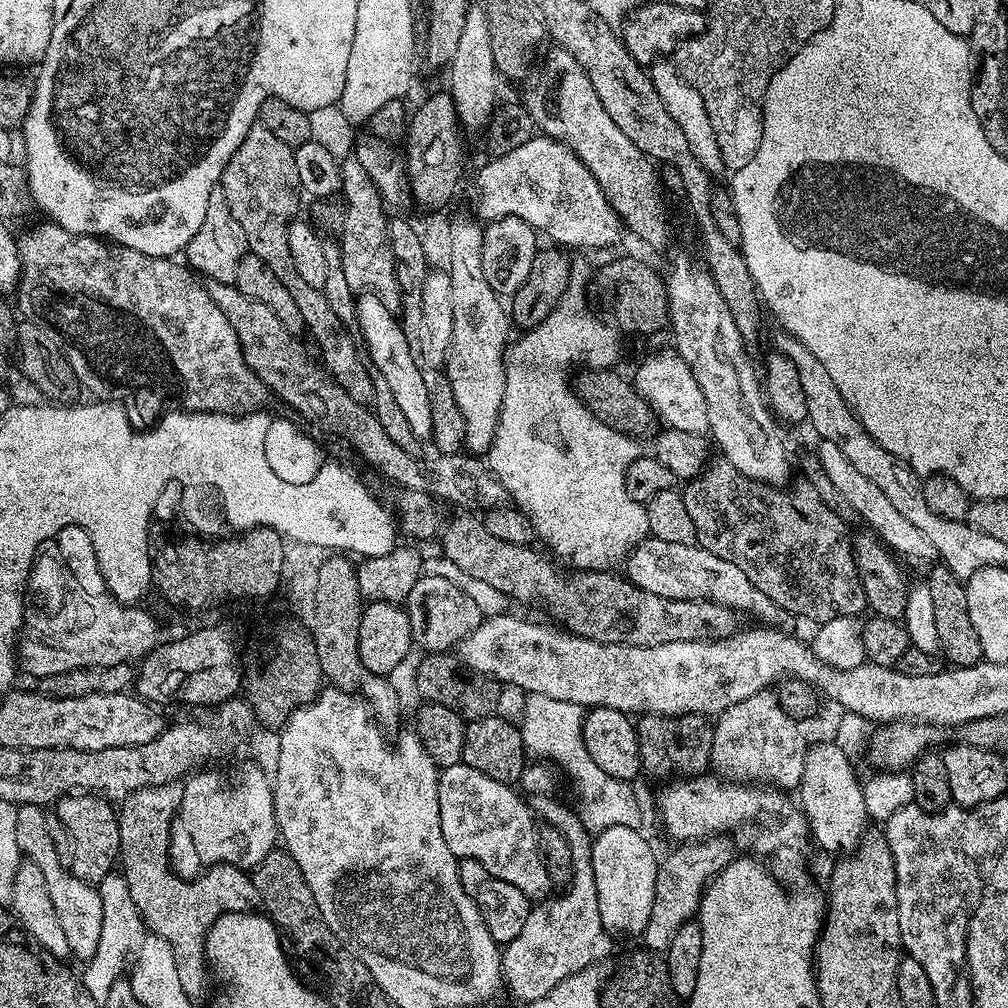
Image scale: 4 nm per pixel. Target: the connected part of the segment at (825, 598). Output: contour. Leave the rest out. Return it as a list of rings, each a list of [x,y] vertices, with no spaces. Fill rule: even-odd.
[[[723,458],[717,460],[711,461],[682,490],[686,510],[693,519],[697,545],[733,563],[762,594],[795,617],[802,616],[816,624],[837,620],[840,616],[859,617],[859,612],[865,611],[868,603],[856,569],[853,537],[848,536],[849,525],[822,502],[813,484],[800,478],[789,488],[774,487],[747,478]]]

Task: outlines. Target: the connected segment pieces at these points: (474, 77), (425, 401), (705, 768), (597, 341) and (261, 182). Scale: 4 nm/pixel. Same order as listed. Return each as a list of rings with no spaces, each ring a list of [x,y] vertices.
[[[469,11],[465,29],[458,41],[457,52],[450,63],[452,69],[452,89],[450,95],[456,106],[456,116],[465,129],[489,127],[496,111],[496,89],[498,73],[493,51],[490,46],[490,30],[488,20],[483,11]]]
[[[360,294],[356,300],[356,324],[360,327],[359,339],[364,339],[367,359],[372,368],[382,373],[390,390],[394,390],[394,399],[410,422],[410,430],[416,435],[417,441],[428,442],[432,439],[434,418],[430,418],[430,397],[426,394],[426,381],[422,378],[421,361],[414,358],[412,344],[404,333],[404,328],[395,320],[394,312],[387,308],[376,295]]]
[[[644,714],[635,721],[635,725],[636,733],[638,734],[638,746],[640,747],[640,767],[645,777],[647,775],[653,776],[654,779],[660,780],[659,782],[664,782],[669,778],[702,776],[709,771],[712,762],[714,734],[712,733],[713,725],[707,715],[658,716],[655,714]]]
[[[576,282],[569,283],[568,289],[564,291],[564,296],[561,298],[560,301],[557,302],[557,306],[553,310],[553,312],[550,313],[550,315],[547,318],[545,318],[545,320],[542,321],[541,324],[539,324],[539,327],[535,327],[531,329],[531,331],[529,331],[527,334],[522,335],[524,337],[522,337],[521,340],[517,342],[517,344],[515,341],[515,343],[513,343],[511,347],[509,347],[507,351],[505,351],[504,353],[504,369],[506,370],[506,390],[504,391],[504,401],[502,402],[502,410],[500,411],[500,421],[498,422],[498,430],[496,431],[496,437],[494,438],[494,442],[492,443],[491,448],[489,448],[486,453],[486,459],[489,460],[489,462],[487,461],[487,463],[490,465],[491,471],[494,473],[496,479],[499,480],[500,483],[504,485],[505,493],[507,493],[509,497],[513,496],[513,498],[517,500],[517,501],[516,500],[513,500],[513,501],[515,501],[517,505],[522,506],[522,511],[524,515],[529,517],[532,521],[532,526],[533,526],[535,535],[538,537],[538,540],[541,540],[541,542],[544,543],[545,546],[549,548],[549,550],[547,549],[547,551],[551,553],[553,557],[561,556],[562,559],[569,560],[569,562],[572,563],[569,565],[571,565],[573,569],[583,570],[586,572],[602,572],[605,570],[615,569],[617,567],[615,564],[623,565],[625,563],[626,557],[631,552],[633,552],[633,550],[636,549],[636,546],[642,543],[643,540],[649,539],[649,536],[650,536],[650,533],[648,531],[647,507],[645,507],[645,505],[643,504],[638,503],[636,500],[632,500],[630,498],[630,494],[626,490],[626,470],[628,469],[628,467],[631,466],[632,463],[634,463],[634,461],[636,460],[636,457],[641,455],[642,448],[639,448],[639,446],[636,445],[639,443],[637,443],[637,441],[633,439],[633,437],[629,436],[628,433],[614,430],[610,426],[606,426],[603,422],[601,422],[596,417],[596,415],[594,415],[594,413],[591,412],[591,410],[589,410],[583,404],[582,401],[580,401],[580,398],[579,396],[576,395],[573,385],[570,383],[570,380],[567,380],[568,367],[571,366],[572,360],[577,360],[578,363],[584,364],[580,366],[587,366],[589,369],[592,369],[592,370],[608,370],[608,369],[611,369],[613,365],[615,365],[612,363],[614,363],[615,360],[618,359],[620,356],[620,340],[618,337],[616,337],[616,334],[618,335],[617,329],[613,327],[611,323],[609,324],[610,325],[603,324],[603,322],[600,321],[599,318],[596,317],[595,314],[592,313],[590,309],[588,309],[588,304],[586,301],[584,301],[584,292],[582,289],[579,288],[578,285],[576,285]]]
[[[258,122],[253,124],[242,146],[225,166],[219,187],[224,189],[224,197],[230,206],[234,222],[238,222],[238,226],[242,226],[242,234],[246,234],[251,255],[266,262],[266,266],[270,266],[270,270],[278,274],[278,282],[282,282],[282,286],[290,290],[290,295],[298,305],[298,314],[302,314],[304,319],[307,333],[312,334],[320,347],[320,356],[328,367],[327,375],[347,396],[354,398],[354,402],[371,405],[375,401],[374,382],[357,341],[348,340],[344,324],[340,321],[339,314],[332,309],[331,302],[324,297],[325,293],[302,279],[294,266],[294,254],[290,254],[288,228],[301,215],[300,196],[302,197],[294,149],[270,134],[266,126]]]

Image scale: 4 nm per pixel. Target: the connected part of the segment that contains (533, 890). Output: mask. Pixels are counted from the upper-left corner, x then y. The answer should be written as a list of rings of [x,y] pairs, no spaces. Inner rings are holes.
[[[463,762],[443,769],[438,782],[438,814],[442,818],[442,838],[446,838],[450,854],[460,860],[482,862],[482,866],[486,866],[490,874],[518,886],[518,890],[522,890],[522,894],[526,894],[529,900],[539,902],[545,899],[554,887],[548,877],[544,858],[540,856],[539,842],[536,840],[538,824],[534,813],[526,803],[525,797],[520,797],[516,790],[513,785],[498,782],[482,774],[482,770],[474,770],[474,766]]]

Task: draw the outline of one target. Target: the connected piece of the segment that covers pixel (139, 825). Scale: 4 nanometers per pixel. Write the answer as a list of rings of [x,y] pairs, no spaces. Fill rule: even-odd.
[[[183,783],[150,786],[138,790],[133,796],[119,805],[120,817],[120,854],[119,863],[124,863],[122,875],[126,878],[126,886],[130,886],[130,898],[134,898],[134,906],[144,919],[144,927],[149,933],[161,936],[173,947],[175,965],[181,978],[182,988],[191,998],[198,998],[208,988],[210,969],[204,954],[204,939],[208,936],[208,928],[225,912],[246,912],[250,906],[260,899],[260,892],[254,886],[251,875],[245,869],[233,864],[213,864],[203,869],[201,876],[193,880],[183,880],[172,873],[172,860],[168,857],[168,843],[172,840],[172,823],[178,820]]]

